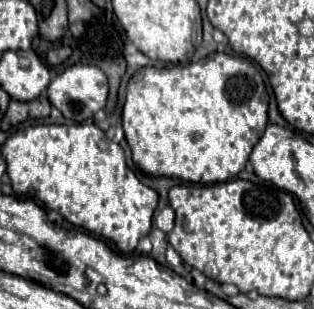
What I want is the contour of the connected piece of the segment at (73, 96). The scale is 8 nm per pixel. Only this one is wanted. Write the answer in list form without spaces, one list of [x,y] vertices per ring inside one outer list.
[[[73,65],[49,83],[49,101],[71,121],[87,121],[107,101],[107,77],[95,65]]]

